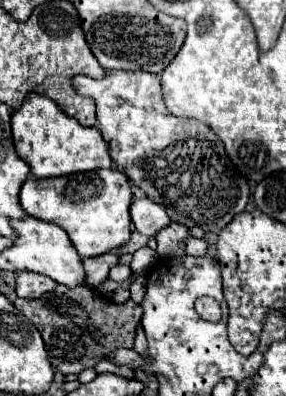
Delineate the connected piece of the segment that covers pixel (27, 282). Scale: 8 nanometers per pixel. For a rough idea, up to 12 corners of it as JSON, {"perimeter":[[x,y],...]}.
{"perimeter":[[33,271],[17,273],[17,295],[39,299],[55,281]]}

